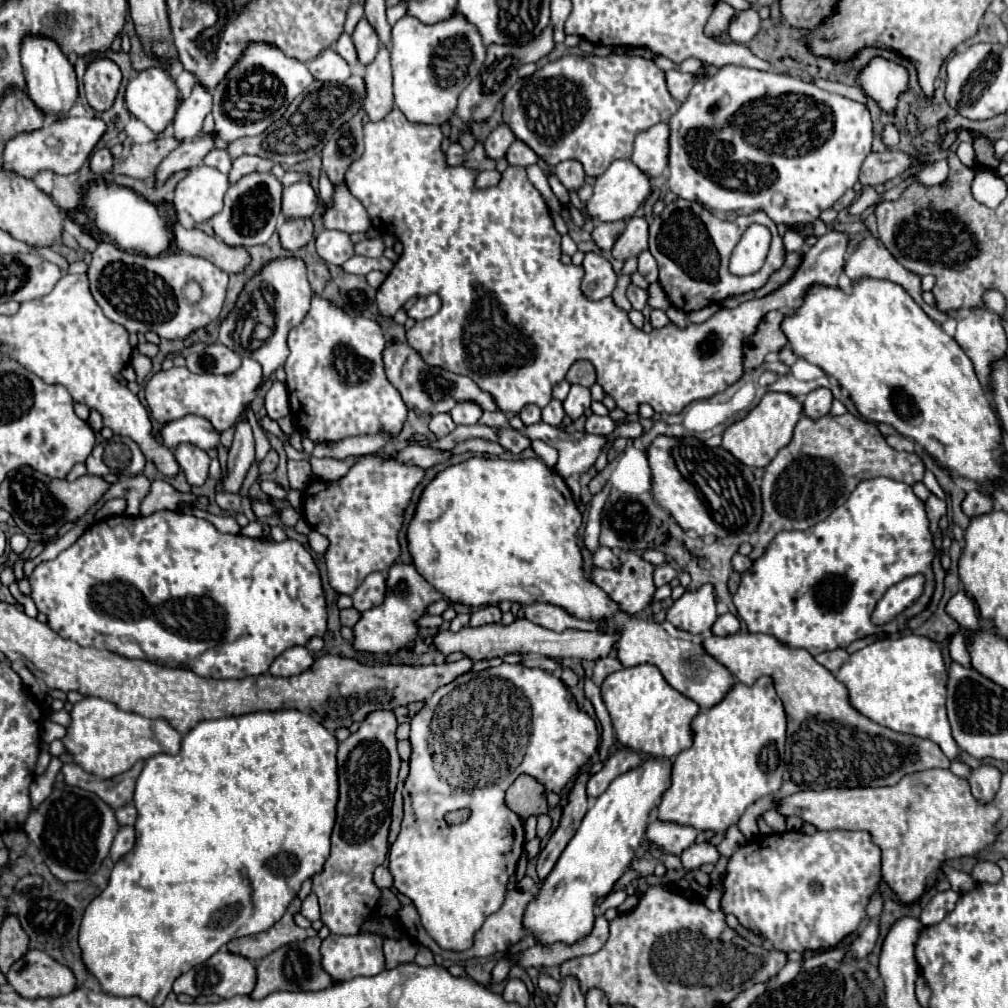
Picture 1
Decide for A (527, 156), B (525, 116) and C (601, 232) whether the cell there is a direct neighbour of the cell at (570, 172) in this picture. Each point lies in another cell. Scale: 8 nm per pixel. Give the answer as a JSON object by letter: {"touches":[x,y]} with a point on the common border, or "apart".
{"A":"apart","B":{"touches":[580,164]},"C":"apart"}

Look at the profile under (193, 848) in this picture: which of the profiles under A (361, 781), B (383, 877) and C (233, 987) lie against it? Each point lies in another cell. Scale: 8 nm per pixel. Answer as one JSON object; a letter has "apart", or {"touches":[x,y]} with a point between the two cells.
{"A":{"touches":[335,810]},"B":"apart","C":{"touches":[195,966]}}

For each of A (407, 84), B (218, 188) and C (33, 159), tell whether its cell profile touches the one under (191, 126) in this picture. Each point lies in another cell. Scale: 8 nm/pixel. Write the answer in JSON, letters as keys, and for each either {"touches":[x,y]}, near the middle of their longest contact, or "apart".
{"A":"apart","B":"apart","C":"apart"}

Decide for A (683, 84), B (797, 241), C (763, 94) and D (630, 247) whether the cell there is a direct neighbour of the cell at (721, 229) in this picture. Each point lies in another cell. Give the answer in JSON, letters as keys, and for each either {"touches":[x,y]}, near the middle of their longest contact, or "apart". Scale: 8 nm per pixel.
{"A":"apart","B":{"touches":[783,244]},"C":{"touches":[720,217]},"D":{"touches":[647,235]}}

